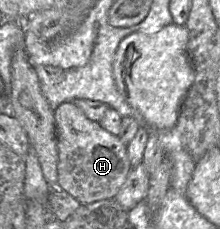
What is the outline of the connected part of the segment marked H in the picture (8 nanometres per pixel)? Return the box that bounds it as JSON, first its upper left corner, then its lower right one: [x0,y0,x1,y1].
[54,102,132,204]

